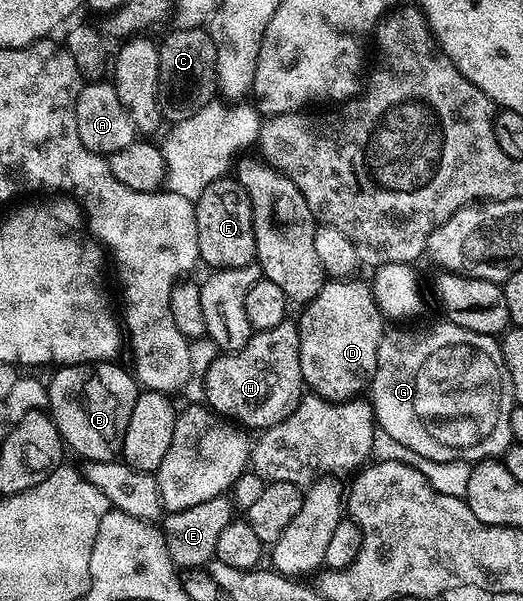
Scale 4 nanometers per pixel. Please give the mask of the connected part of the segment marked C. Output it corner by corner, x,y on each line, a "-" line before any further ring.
185,25
179,28
179,31
168,32
158,43
158,107
162,111
163,120
170,125
199,113
200,109
216,99
219,90
216,45
209,30

